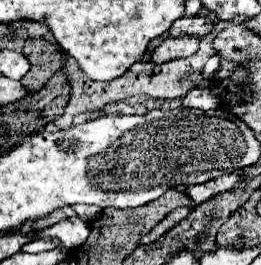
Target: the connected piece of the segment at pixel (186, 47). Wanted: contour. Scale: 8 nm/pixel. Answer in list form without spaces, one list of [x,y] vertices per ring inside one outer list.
[[[190,35],[168,37],[152,53],[152,63],[160,65],[160,63],[166,63],[166,61],[172,61],[172,59],[178,59],[178,57],[194,55],[198,51],[198,45],[200,45],[198,37],[190,37]]]

